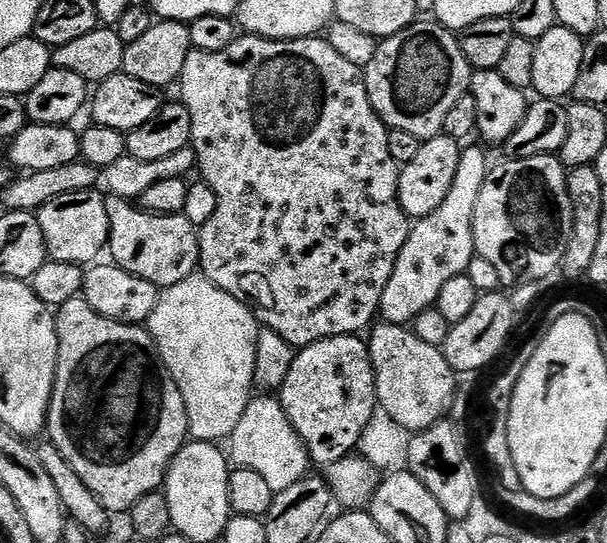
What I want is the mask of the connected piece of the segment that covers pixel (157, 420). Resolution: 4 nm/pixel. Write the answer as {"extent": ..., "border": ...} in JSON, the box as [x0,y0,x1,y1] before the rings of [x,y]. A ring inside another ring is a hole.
{"extent":[47,296,189,515],"border":[[[77,296],[66,300],[66,304],[58,307],[56,314],[56,331],[60,337],[60,355],[56,365],[56,388],[52,391],[52,407],[48,409],[47,437],[56,446],[58,452],[69,461],[70,467],[81,477],[82,484],[93,493],[101,505],[113,515],[131,511],[140,500],[148,494],[155,494],[164,485],[164,478],[168,473],[169,464],[174,456],[181,450],[189,439],[189,417],[186,414],[186,404],[182,398],[181,389],[174,383],[169,370],[160,360],[160,354],[156,351],[156,345],[152,342],[152,335],[140,324],[115,322],[113,318],[102,316],[83,296]]]}

